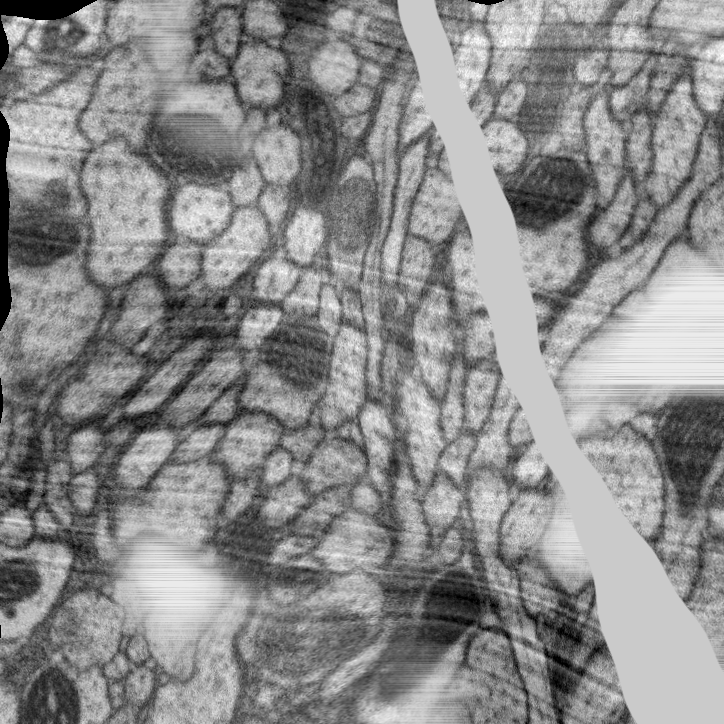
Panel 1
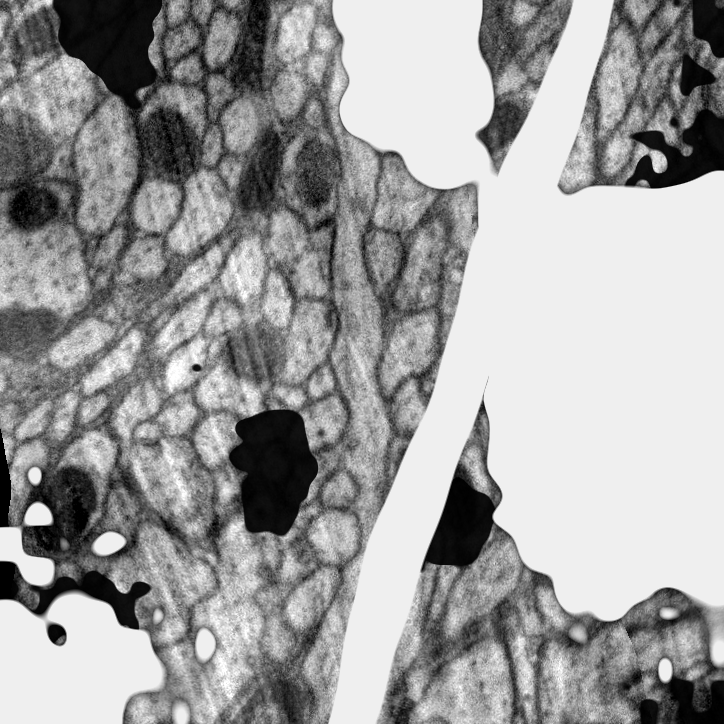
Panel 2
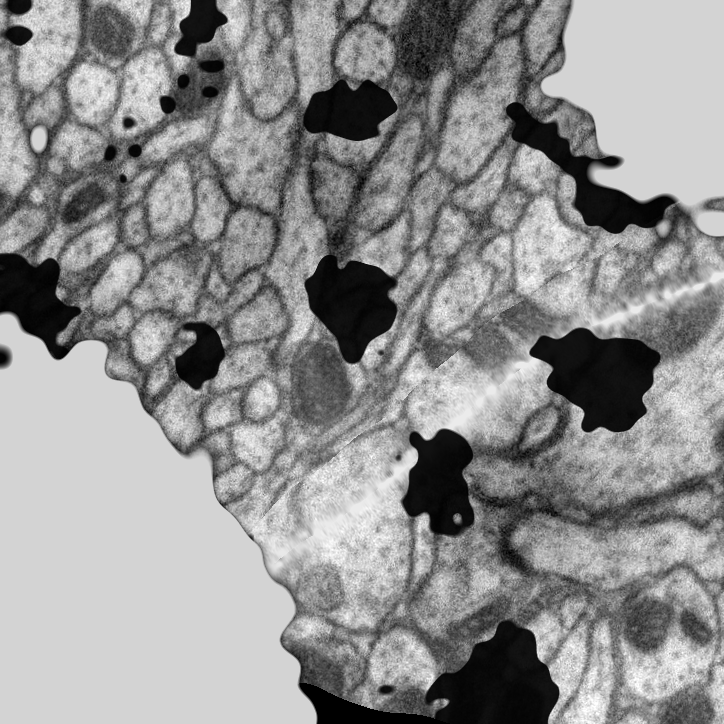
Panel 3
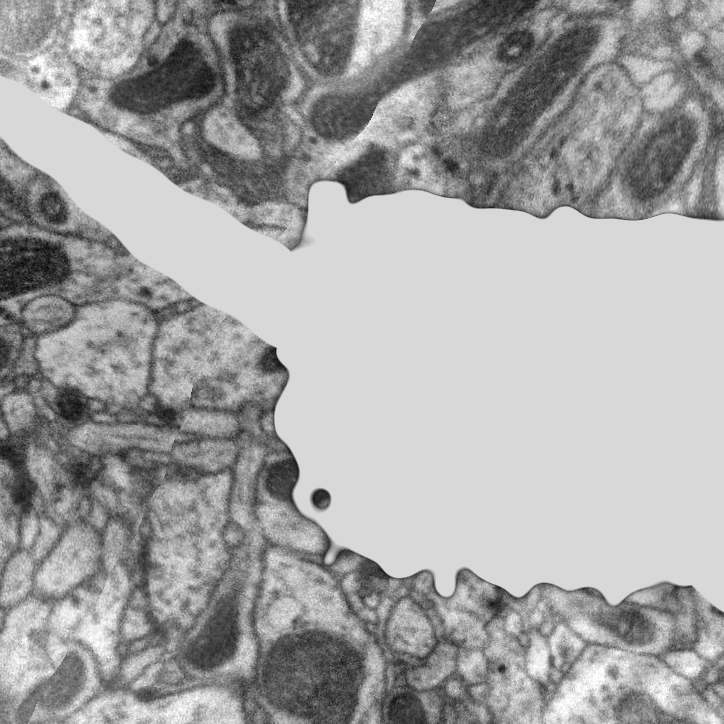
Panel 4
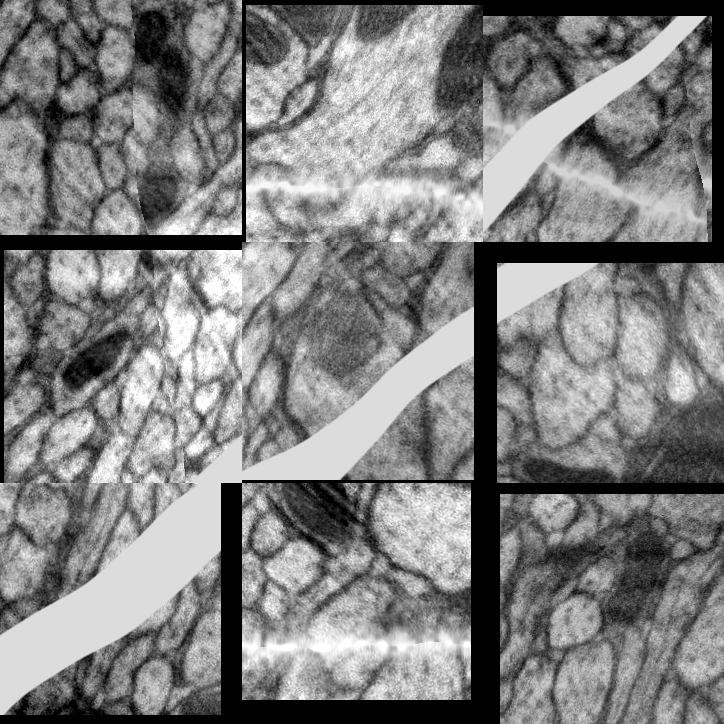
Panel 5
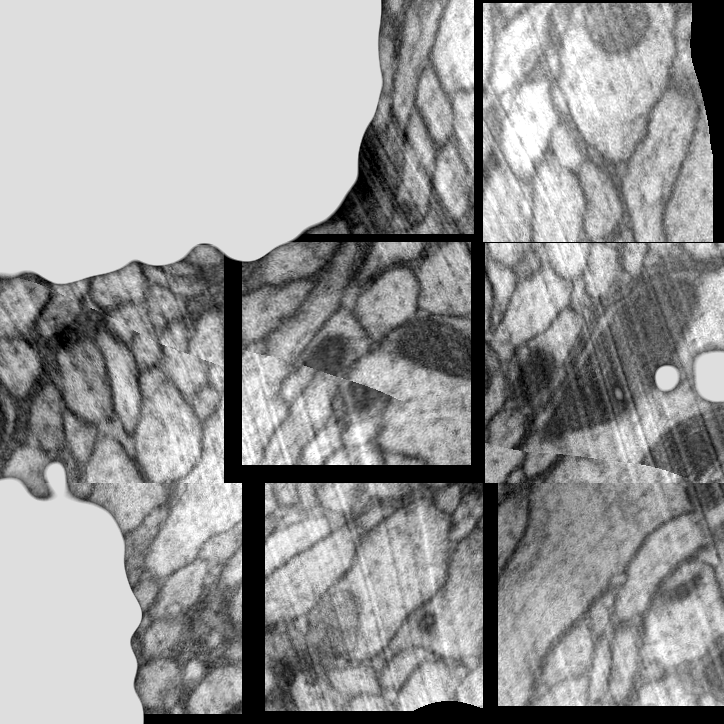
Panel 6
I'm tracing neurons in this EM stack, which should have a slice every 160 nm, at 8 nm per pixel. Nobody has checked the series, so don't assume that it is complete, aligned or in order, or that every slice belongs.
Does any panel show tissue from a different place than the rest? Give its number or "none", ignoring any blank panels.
4

